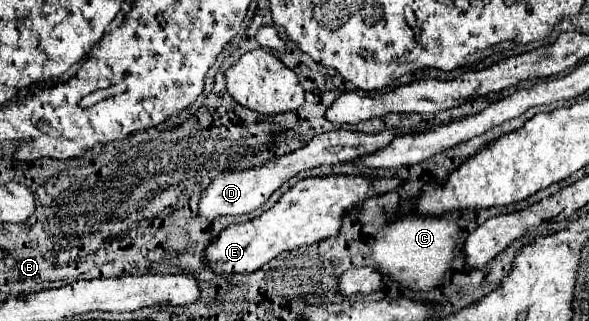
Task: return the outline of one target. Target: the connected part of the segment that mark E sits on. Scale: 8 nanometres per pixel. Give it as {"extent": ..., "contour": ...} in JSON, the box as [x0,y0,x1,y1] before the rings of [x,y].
{"extent":[204,177,400,275],"contour":[[[312,177],[290,187],[268,211],[246,223],[228,225],[220,237],[214,237],[204,249],[204,263],[216,275],[254,273],[282,251],[312,245],[316,241],[338,235],[342,213],[362,203],[370,195],[386,193],[398,187],[400,179],[368,179],[368,177]]]}

